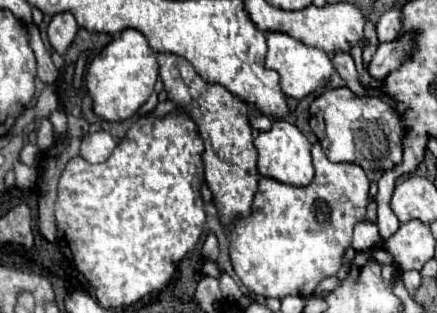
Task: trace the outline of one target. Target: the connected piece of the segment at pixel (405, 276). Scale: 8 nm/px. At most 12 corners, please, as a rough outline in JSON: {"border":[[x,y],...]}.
{"border":[[417,270],[401,274],[401,280],[409,292],[415,292],[421,284]]}

